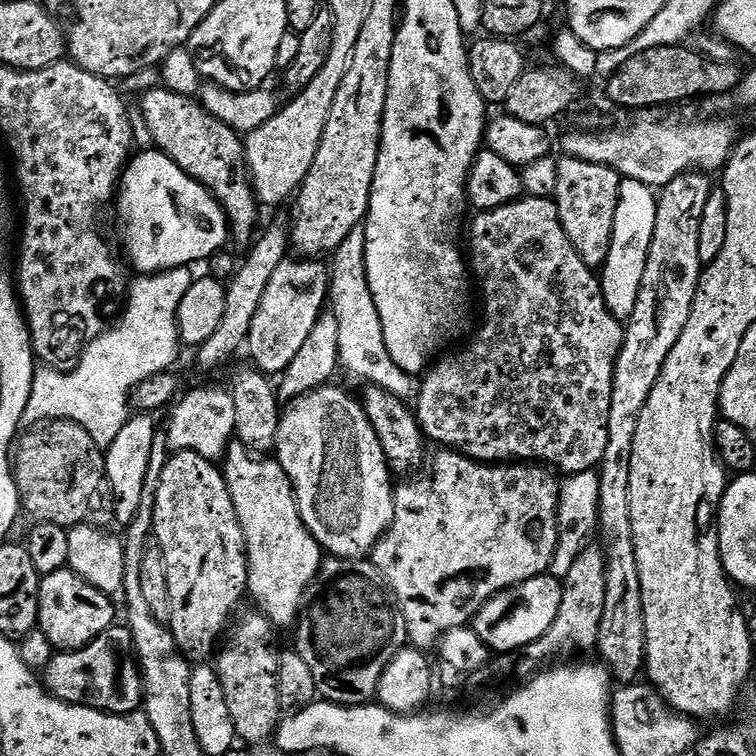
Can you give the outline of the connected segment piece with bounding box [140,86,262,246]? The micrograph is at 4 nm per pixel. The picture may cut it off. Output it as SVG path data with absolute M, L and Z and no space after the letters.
M163 86L150 89L140 108L144 111L144 124L156 143L153 145L166 153L190 178L211 191L224 208L224 218L230 225L231 235L232 232L236 235L238 243L251 245L258 232L256 219L262 208L248 174L241 133L211 116L199 99L171 92Z

